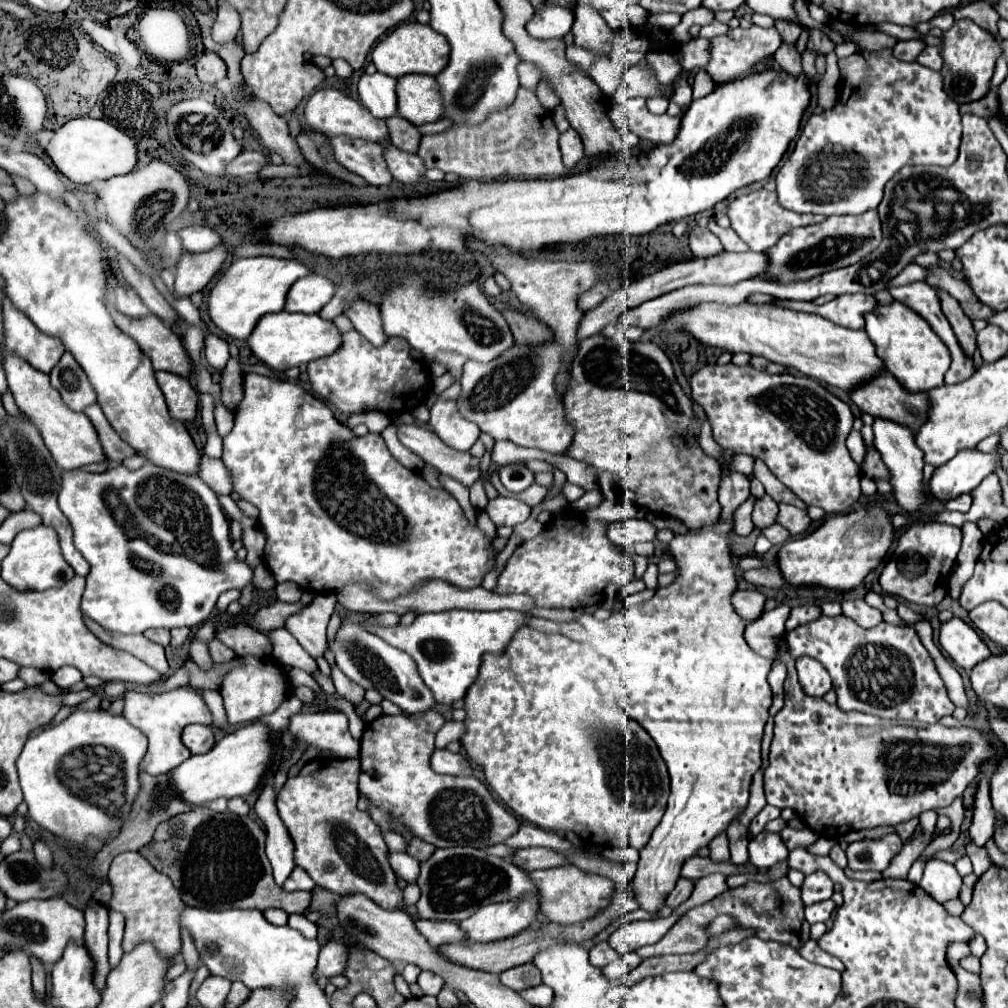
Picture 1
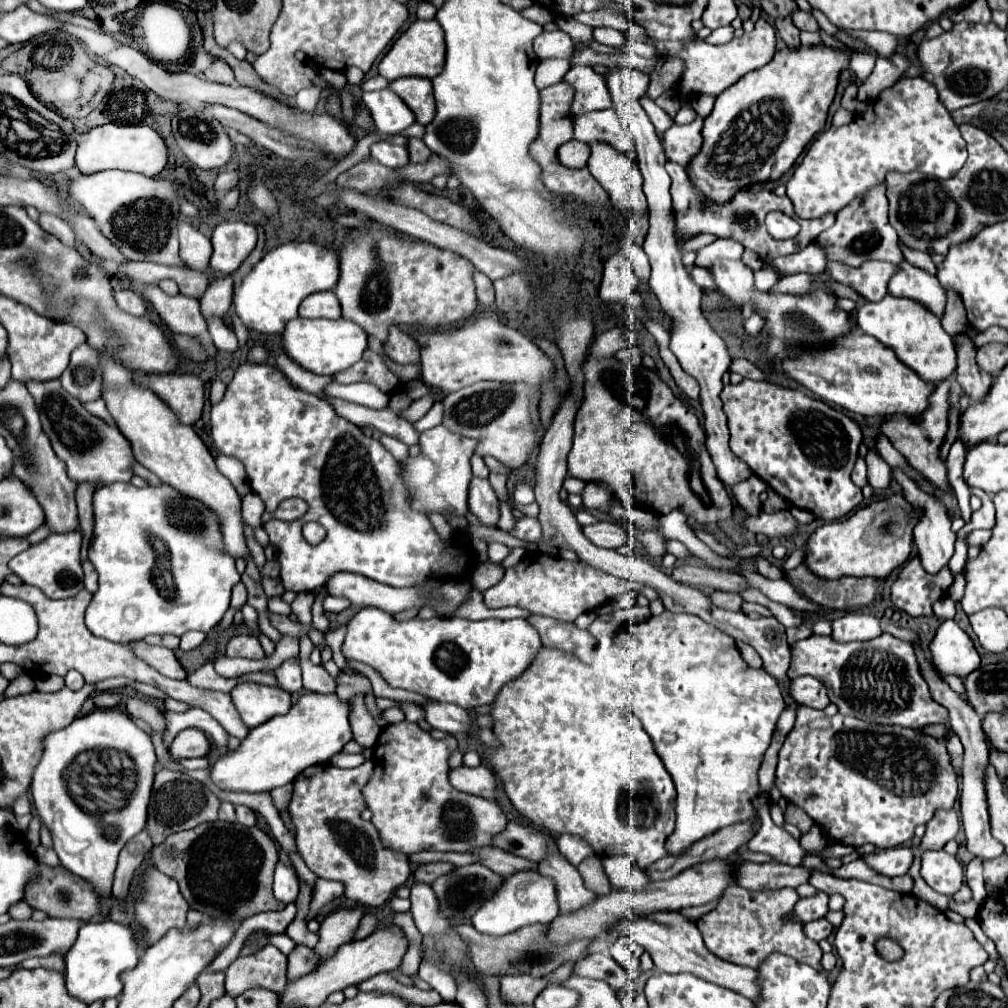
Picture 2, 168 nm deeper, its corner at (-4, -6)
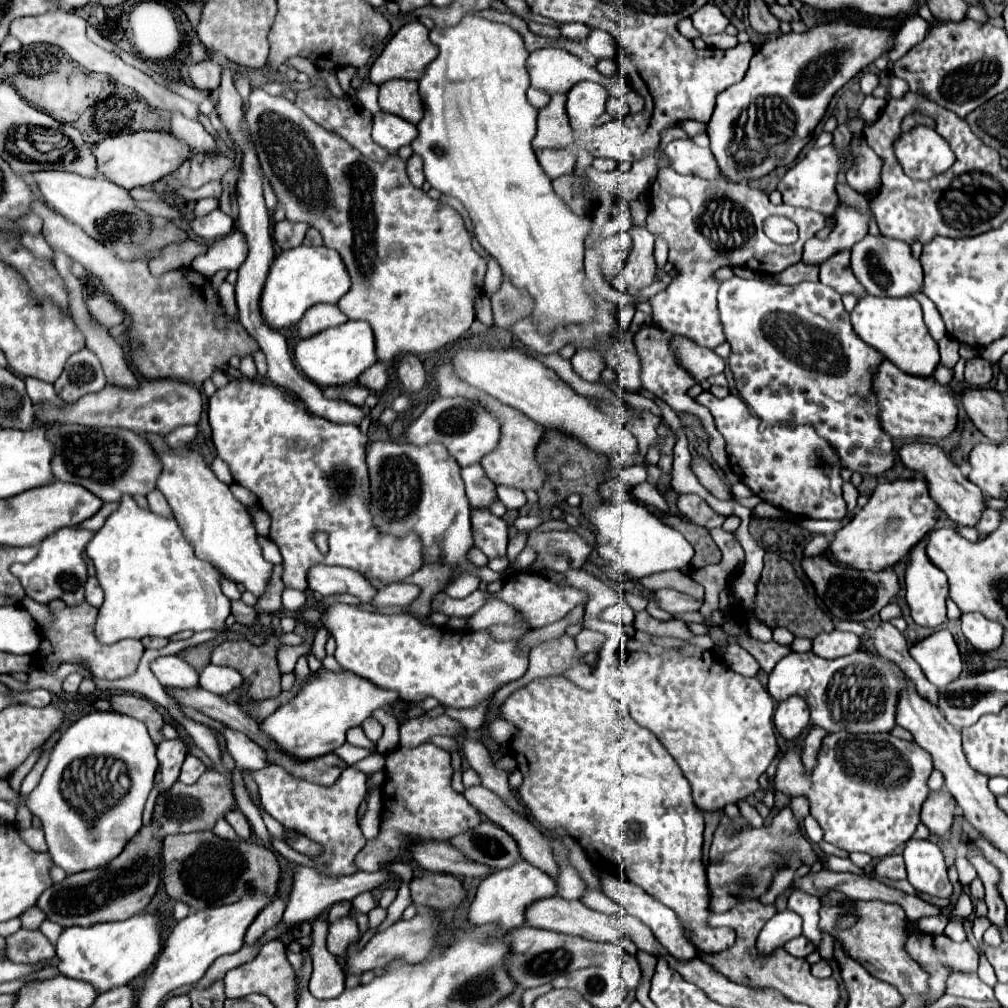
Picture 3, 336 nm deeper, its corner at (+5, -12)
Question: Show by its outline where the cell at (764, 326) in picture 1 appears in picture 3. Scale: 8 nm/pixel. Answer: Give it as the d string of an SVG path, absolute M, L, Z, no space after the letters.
M883 360L883 364L879 366L879 372L873 376L873 384L875 390L879 394L879 420L883 424L883 430L895 438L895 440L943 440L949 438L953 434L953 430L957 428L957 394L951 386L941 386L933 376L911 376L901 372L895 364L891 364L889 360Z

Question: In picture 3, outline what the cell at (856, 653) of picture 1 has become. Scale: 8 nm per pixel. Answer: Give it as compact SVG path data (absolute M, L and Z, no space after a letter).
M791 652L783 660L779 660L773 672L769 674L767 690L777 702L783 702L795 694L801 696L811 710L811 726L819 726L825 732L889 732L895 726L895 700L899 698L899 676L895 676L895 672L899 670L901 668L897 668L897 664L891 664L889 660L883 660L869 652L855 652L839 660L819 660L819 656L811 656L811 652Z

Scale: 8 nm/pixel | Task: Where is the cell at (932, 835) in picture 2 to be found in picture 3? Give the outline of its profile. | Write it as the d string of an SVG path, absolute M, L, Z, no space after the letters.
M931 792L921 810L921 822L931 830L931 836L943 838L953 824L953 810L957 802L951 794Z

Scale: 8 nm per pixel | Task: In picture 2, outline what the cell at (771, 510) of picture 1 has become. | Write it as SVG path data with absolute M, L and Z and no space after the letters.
M752 474L748 480L736 484L732 488L732 494L736 498L736 502L750 514L750 516L758 516L762 514L762 502L760 502L760 492L766 490L766 484L762 478L758 478L756 474Z

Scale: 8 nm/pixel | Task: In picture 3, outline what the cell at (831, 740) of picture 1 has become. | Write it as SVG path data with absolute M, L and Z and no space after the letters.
M837 732L825 736L817 766L811 774L807 774L801 764L801 748L791 748L777 766L775 786L791 798L799 796L799 792L807 792L807 798L811 800L811 816L819 822L825 842L847 852L865 852L871 858L885 858L915 834L921 804L929 794L927 778L931 770L931 756L927 756L927 752L923 752L915 742L893 738L891 734Z

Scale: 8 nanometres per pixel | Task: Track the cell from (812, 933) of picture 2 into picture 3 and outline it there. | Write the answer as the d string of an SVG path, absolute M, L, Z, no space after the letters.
M801 936L801 938L795 938L795 940L787 942L787 944L783 946L783 950L785 950L785 952L789 952L791 956L805 958L807 954L811 954L811 952L813 952L813 946L807 942L807 938L805 938L805 936Z

